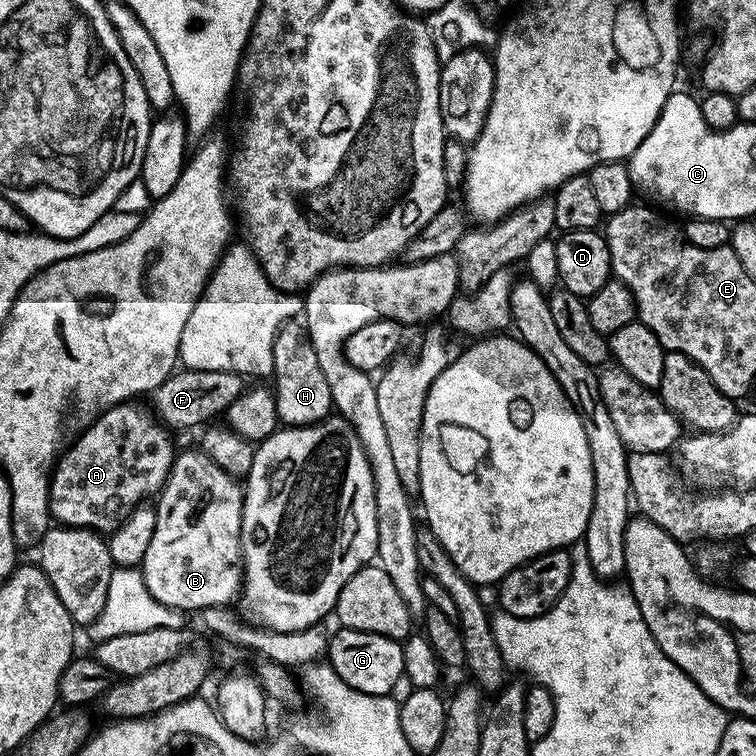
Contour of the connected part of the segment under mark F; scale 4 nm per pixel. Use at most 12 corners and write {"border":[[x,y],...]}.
{"border":[[226,370],[173,371],[151,393],[169,429],[207,425],[245,390]]}

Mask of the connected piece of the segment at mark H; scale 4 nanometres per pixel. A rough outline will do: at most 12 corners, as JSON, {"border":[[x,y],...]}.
{"border":[[299,319],[274,338],[270,384],[281,425],[333,415],[332,395]]}

